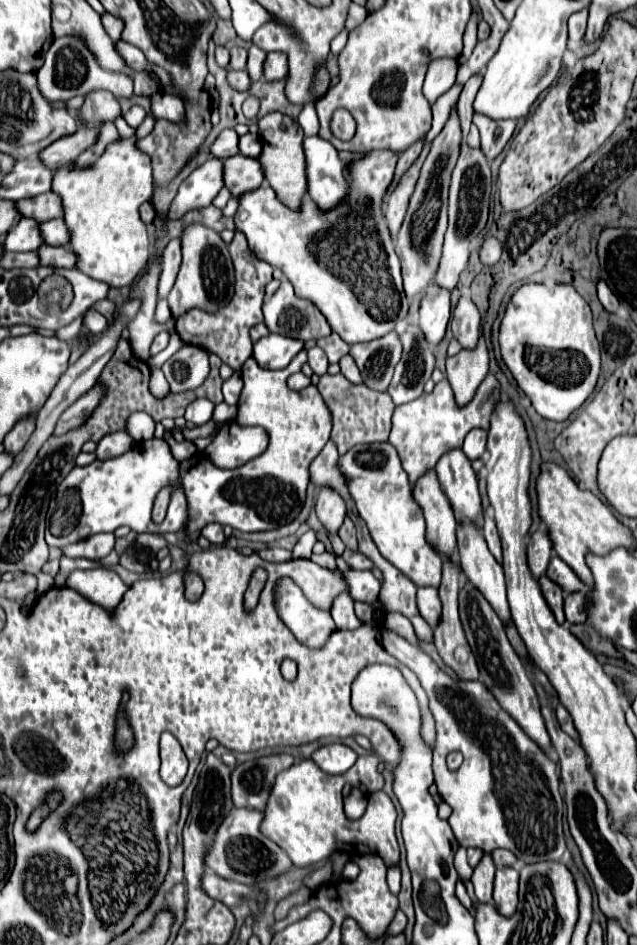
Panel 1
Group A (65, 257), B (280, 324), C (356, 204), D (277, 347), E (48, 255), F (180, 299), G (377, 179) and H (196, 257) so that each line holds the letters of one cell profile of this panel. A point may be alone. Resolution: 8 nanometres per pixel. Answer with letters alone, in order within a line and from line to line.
A E
B
C G
D
F H

